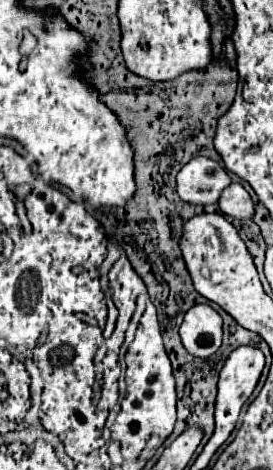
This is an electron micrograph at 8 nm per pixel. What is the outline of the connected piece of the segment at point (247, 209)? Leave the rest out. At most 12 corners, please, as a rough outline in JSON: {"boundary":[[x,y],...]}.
{"boundary":[[232,182],[222,190],[218,206],[238,220],[254,216],[244,186]]}

